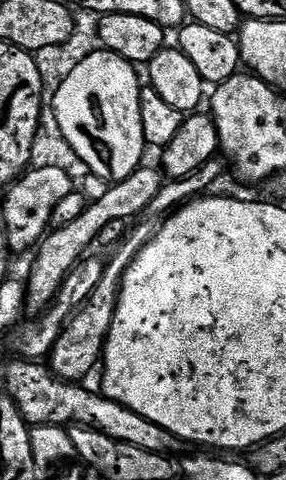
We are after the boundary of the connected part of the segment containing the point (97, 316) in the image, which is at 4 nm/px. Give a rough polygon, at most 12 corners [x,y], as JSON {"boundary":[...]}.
{"boundary":[[144,220],[111,251],[94,292],[50,355],[76,384],[95,366],[114,324],[120,285],[154,233]]}

